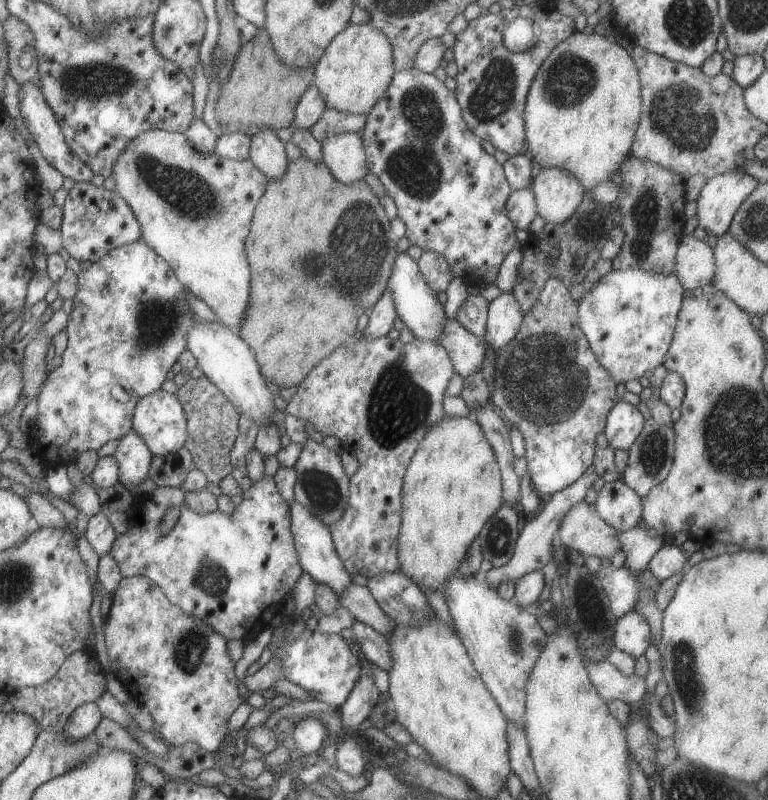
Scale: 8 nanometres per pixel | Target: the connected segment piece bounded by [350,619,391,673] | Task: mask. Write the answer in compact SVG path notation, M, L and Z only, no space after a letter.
M356 619L353 620L350 628L353 632L353 640L359 644L361 656L371 665L388 673L391 668L391 652L387 646L387 639Z

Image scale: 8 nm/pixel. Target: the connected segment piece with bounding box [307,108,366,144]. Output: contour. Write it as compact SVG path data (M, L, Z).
M326 108L307 130L321 144L327 137L333 135L356 133L357 130L364 127L365 121L365 115L352 115L351 113Z

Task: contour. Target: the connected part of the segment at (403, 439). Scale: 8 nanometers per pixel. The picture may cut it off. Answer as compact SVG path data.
M385 335L369 340L351 337L324 357L297 386L297 392L285 404L280 404L284 413L307 421L322 436L335 437L341 443L342 452L357 458L358 469L348 479L348 508L329 526L335 553L348 574L367 578L379 572L399 571L397 536L401 528L402 481L419 442L445 416L442 400L453 374L448 353L432 341L413 339L403 344Z

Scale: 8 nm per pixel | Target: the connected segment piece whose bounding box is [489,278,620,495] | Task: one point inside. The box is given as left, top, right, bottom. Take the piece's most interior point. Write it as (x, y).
(548, 384)

